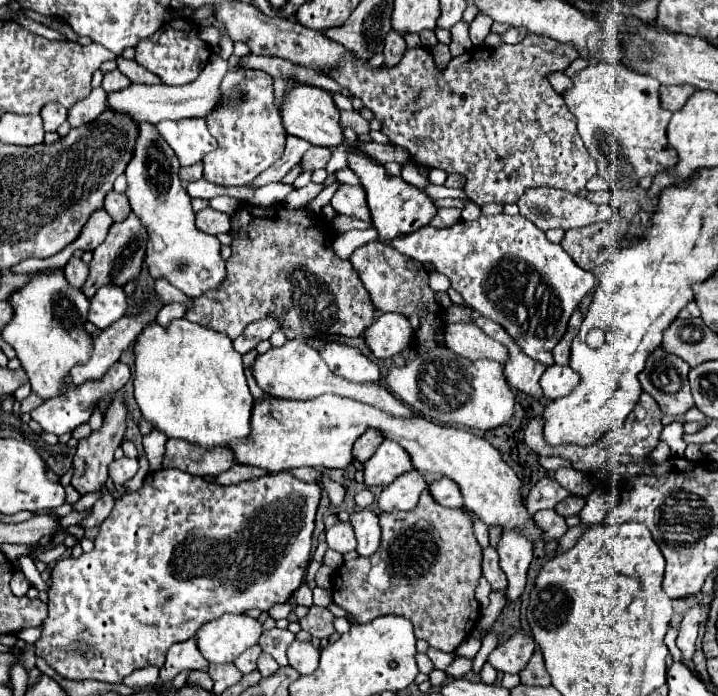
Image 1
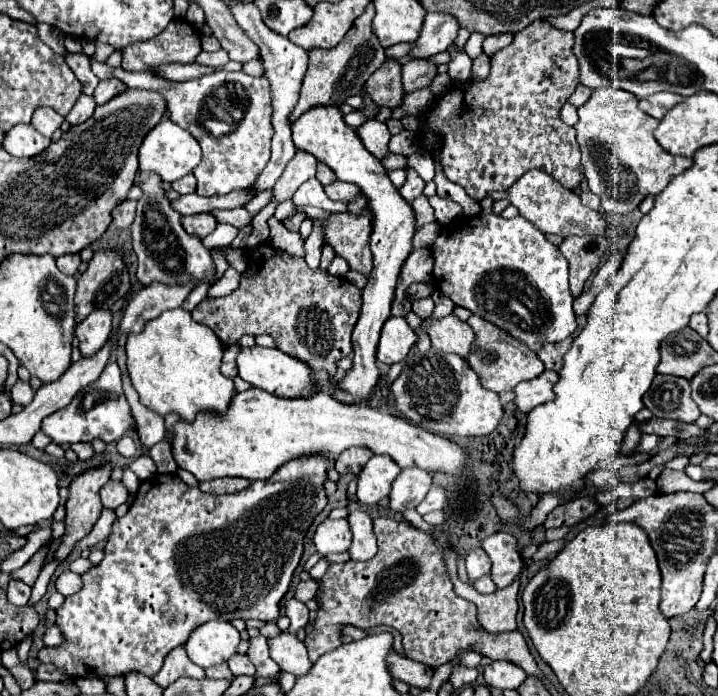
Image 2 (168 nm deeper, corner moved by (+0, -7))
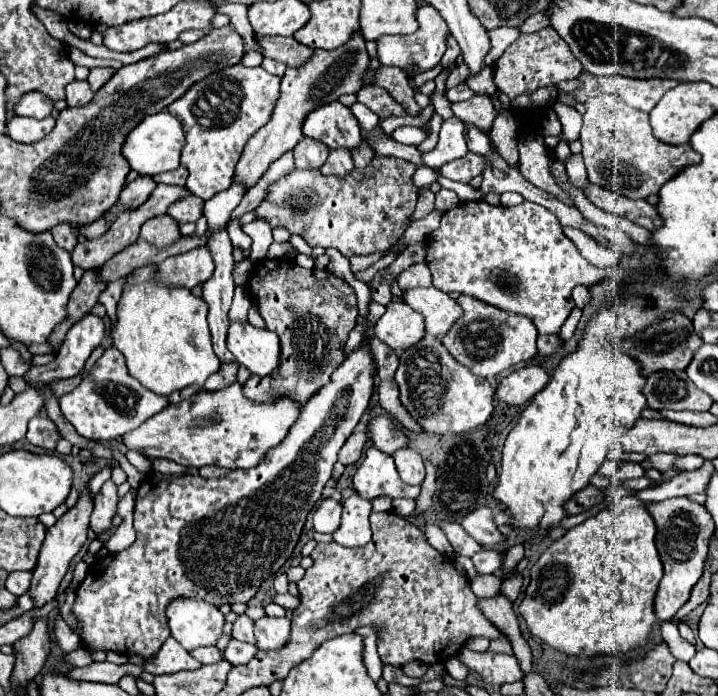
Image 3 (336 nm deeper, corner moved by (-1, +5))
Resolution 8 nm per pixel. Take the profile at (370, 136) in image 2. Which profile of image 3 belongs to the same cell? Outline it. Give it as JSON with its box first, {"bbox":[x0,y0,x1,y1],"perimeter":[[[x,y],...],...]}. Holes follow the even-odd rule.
{"bbox":[365,126,421,166],"perimeter":[[[381,126],[373,128],[371,132],[365,134],[367,136],[367,144],[373,148],[375,156],[393,156],[393,158],[403,158],[413,162],[415,166],[421,166],[421,154],[415,146],[407,146],[407,144],[399,144],[397,140],[393,140],[391,136],[387,136]]]}

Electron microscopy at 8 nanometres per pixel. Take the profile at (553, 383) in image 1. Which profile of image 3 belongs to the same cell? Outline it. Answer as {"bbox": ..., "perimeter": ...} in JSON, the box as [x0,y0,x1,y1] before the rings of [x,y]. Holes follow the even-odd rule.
{"bbox":[495,364,549,406],"perimeter":[[[531,364],[531,366],[525,366],[505,376],[501,384],[497,386],[495,398],[511,406],[523,406],[537,392],[541,392],[547,382],[549,382],[547,370],[541,364]]]}

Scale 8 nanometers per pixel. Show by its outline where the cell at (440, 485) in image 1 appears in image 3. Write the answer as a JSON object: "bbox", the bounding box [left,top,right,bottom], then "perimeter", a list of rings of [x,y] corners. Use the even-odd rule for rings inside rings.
{"bbox":[353,446,421,500],"perimeter":[[[375,446],[365,452],[365,458],[353,476],[353,486],[357,494],[367,500],[377,496],[416,499],[421,491],[420,486],[407,486],[397,476],[393,456],[379,452]]]}

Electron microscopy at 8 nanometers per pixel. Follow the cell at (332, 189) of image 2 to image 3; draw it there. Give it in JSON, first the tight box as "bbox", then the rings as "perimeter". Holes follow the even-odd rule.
{"bbox":[321,148,353,176],"perimeter":[[[345,148],[331,150],[327,162],[321,166],[323,176],[327,176],[327,174],[347,176],[347,172],[351,172],[351,170],[353,170],[353,158],[351,158],[351,152]]]}

